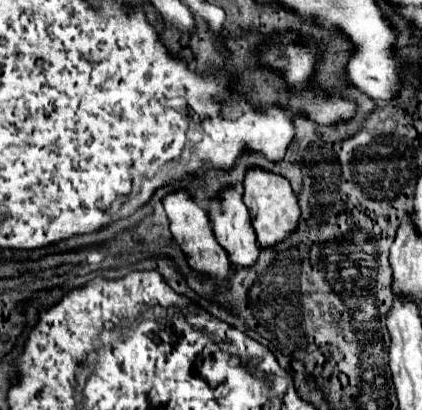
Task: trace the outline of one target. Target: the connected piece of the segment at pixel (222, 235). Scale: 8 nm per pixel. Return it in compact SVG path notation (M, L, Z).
M236 189L222 191L220 205L212 205L212 231L214 231L216 239L218 239L218 243L226 249L234 269L248 269L248 267L252 267L256 263L258 253L260 253L260 245L258 245L256 235L252 231L248 209L242 203L242 193L238 193Z

